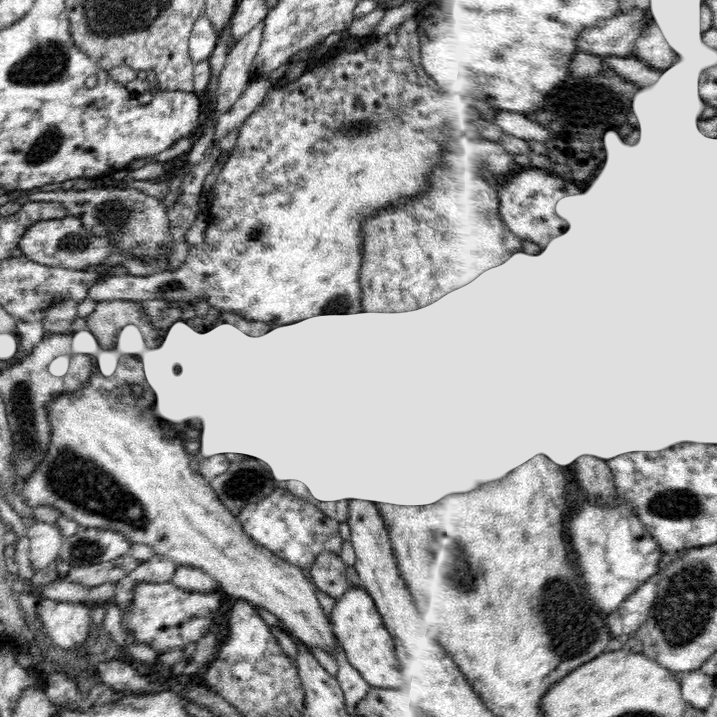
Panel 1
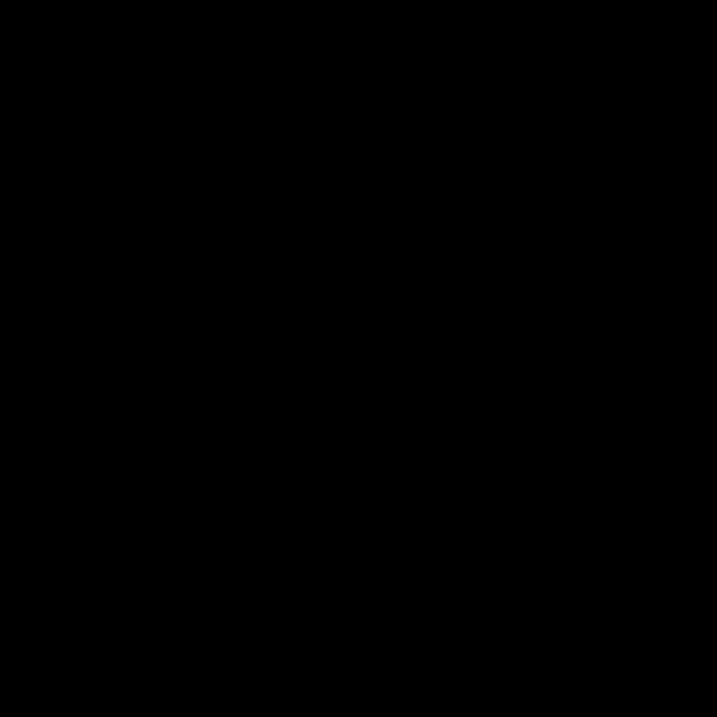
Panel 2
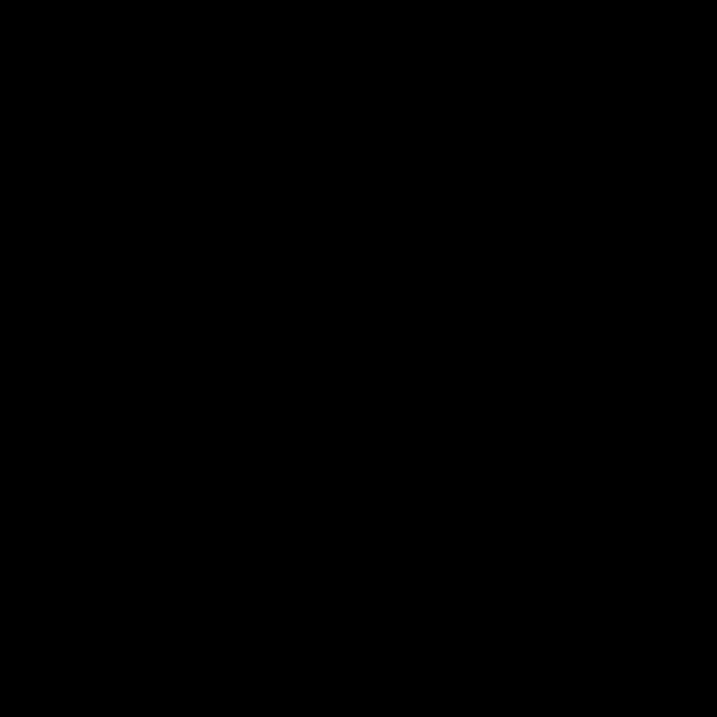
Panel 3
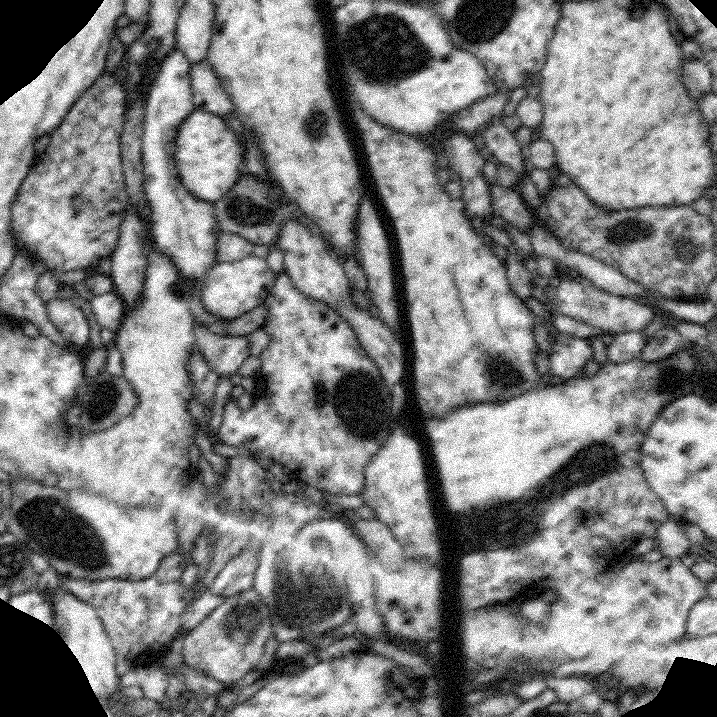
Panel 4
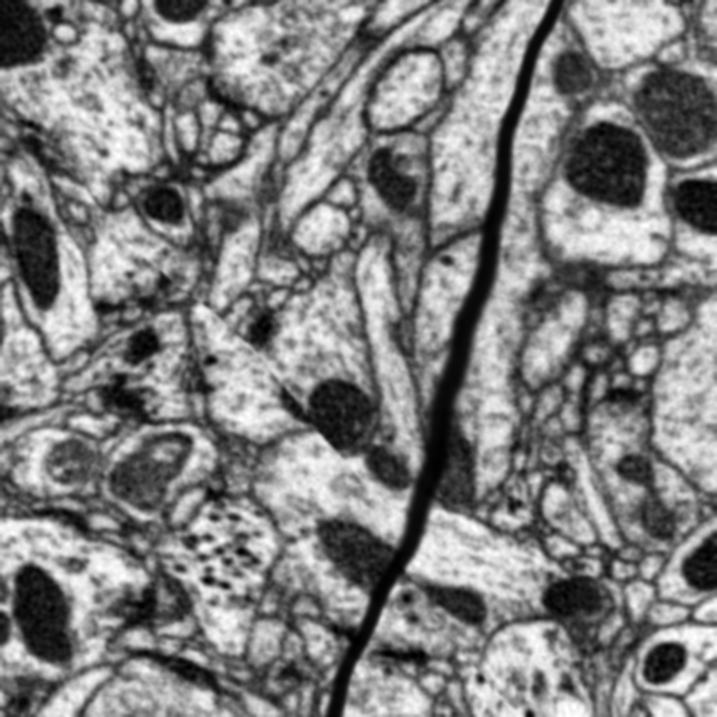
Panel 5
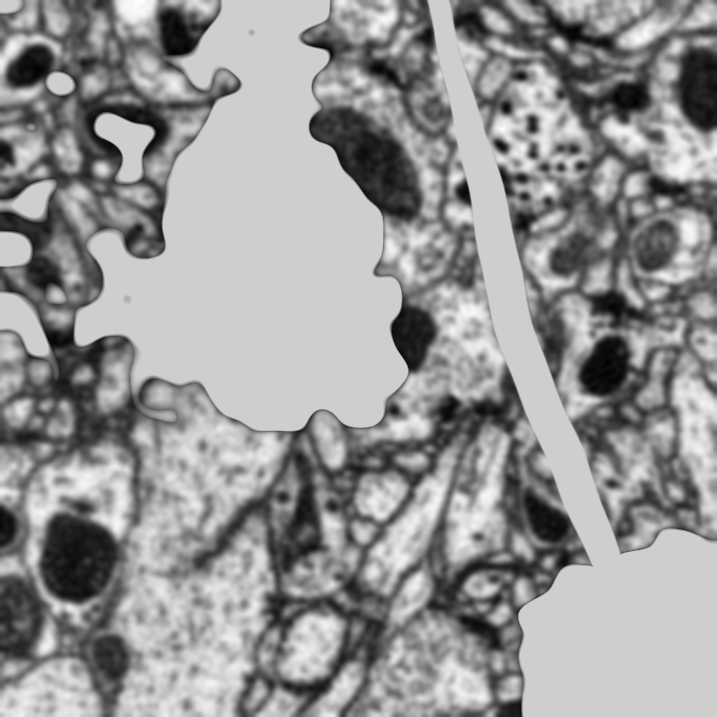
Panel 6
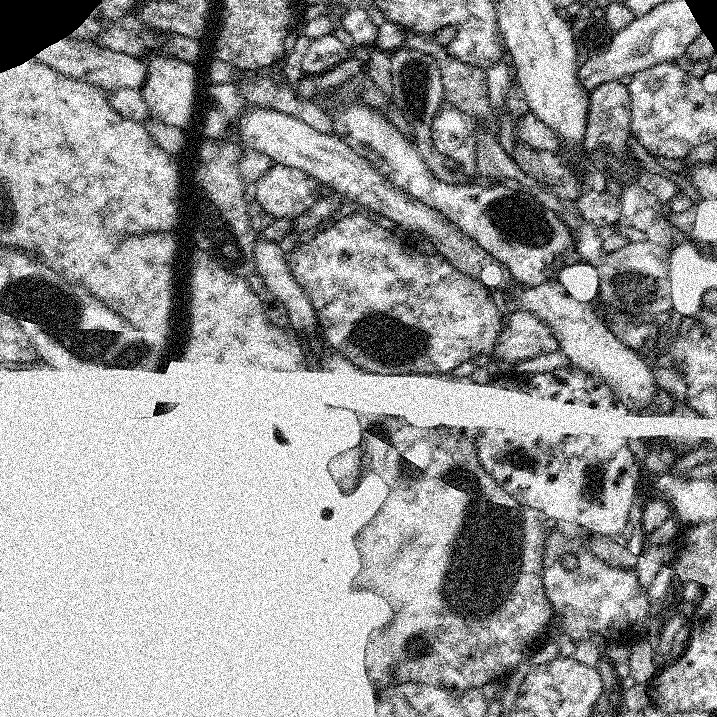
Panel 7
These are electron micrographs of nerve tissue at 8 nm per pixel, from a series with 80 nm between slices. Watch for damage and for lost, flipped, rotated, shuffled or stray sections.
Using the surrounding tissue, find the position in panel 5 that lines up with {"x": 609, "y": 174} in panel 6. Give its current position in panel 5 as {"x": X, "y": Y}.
{"x": 124, "y": 531}

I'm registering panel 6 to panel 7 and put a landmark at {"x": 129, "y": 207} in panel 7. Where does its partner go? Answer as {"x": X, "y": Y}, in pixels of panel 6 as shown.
{"x": 207, "y": 601}

